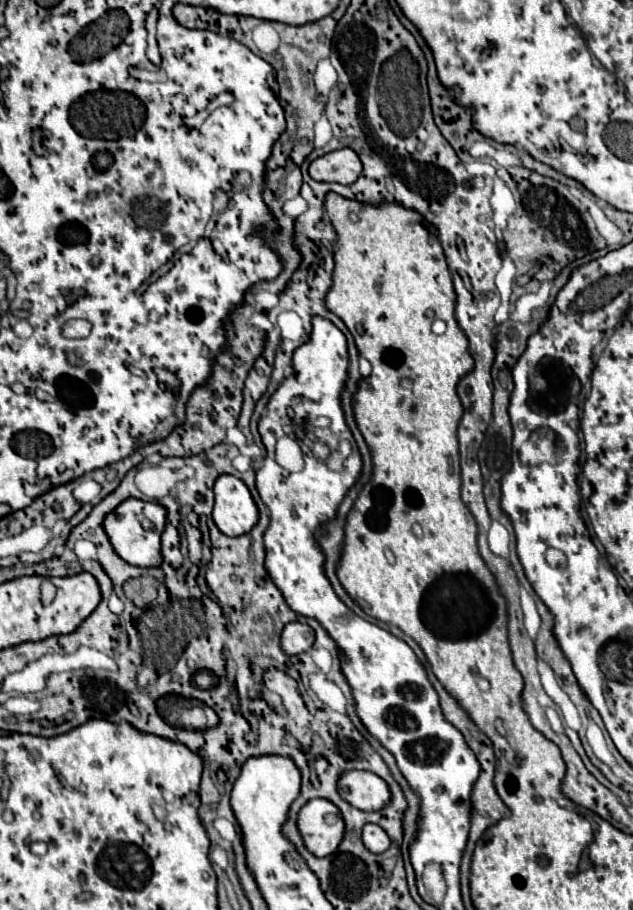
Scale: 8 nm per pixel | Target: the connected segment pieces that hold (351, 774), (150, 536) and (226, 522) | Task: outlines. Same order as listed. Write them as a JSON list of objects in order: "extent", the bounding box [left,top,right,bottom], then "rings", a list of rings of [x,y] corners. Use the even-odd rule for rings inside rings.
[{"extent":[337,770,389,812],"rings":[[[347,770],[337,780],[337,790],[345,802],[351,806],[373,812],[389,802],[387,784],[373,772]]]},{"extent":[103,498,165,566],"rings":[[[129,498],[125,502],[121,502],[113,512],[109,512],[103,520],[103,530],[115,550],[117,556],[121,556],[121,560],[125,560],[131,566],[159,566],[161,564],[161,532],[165,528],[165,508],[161,508],[157,502],[143,502],[137,498]],[[137,516],[145,516],[151,524],[153,530],[143,530],[143,526],[139,524]]]},{"extent":[213,474,259,536],"rings":[[[225,474],[215,482],[215,506],[213,506],[213,522],[225,536],[241,536],[247,534],[259,518],[257,506],[247,490],[247,486]]]}]

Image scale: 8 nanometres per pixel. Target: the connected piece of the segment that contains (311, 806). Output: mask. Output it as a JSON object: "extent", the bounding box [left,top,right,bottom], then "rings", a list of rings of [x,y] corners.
{"extent":[297,798,345,858],"rings":[[[321,798],[309,800],[299,810],[297,828],[305,848],[319,858],[333,854],[345,832],[345,824],[337,812],[337,806]]]}

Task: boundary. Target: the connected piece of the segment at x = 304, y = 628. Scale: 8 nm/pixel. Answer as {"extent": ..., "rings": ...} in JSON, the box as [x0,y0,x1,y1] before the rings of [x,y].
{"extent":[279,622,313,656],"rings":[[[301,622],[285,624],[279,644],[281,644],[281,650],[287,656],[301,654],[301,652],[305,652],[307,648],[313,646],[313,630],[307,624],[301,624]]]}

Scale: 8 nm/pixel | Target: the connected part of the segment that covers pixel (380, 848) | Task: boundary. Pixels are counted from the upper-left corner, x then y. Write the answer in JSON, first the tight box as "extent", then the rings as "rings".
{"extent":[361,824,391,854],"rings":[[[365,824],[363,832],[361,832],[361,840],[363,840],[363,846],[373,854],[385,852],[389,848],[389,844],[391,844],[385,830],[379,828],[377,824]]]}

